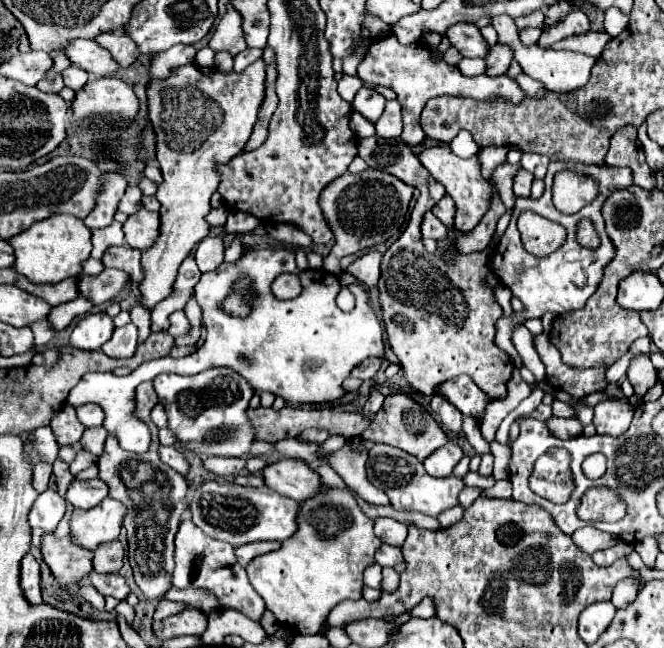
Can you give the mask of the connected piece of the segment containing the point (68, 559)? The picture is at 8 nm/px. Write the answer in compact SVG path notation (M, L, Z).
M53 533L43 535L41 555L61 587L75 589L75 585L93 569L93 553L89 549L77 547L69 537L57 539L53 537Z

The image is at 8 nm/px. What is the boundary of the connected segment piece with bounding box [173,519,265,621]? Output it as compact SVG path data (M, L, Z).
M183 519L179 525L179 531L175 535L173 587L177 587L177 589L185 589L185 587L209 589L219 597L221 607L235 607L255 621L259 621L259 617L265 611L263 599L251 587L245 569L235 559L235 549L229 547L229 543L209 539L191 519Z

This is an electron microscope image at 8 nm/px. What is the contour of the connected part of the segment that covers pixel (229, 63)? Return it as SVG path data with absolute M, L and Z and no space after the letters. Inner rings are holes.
M225 51L217 53L215 55L215 69L217 71L223 71L223 73L233 71L233 57L231 55L225 55Z

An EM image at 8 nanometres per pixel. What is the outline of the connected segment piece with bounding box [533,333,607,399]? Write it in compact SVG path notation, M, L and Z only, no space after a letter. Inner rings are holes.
M545 333L537 335L533 341L535 341L535 349L547 369L547 381L553 387L569 393L573 399L581 399L583 395L601 391L607 385L605 369L603 371L593 371L593 369L575 371L573 367L565 367L559 351L549 343Z

